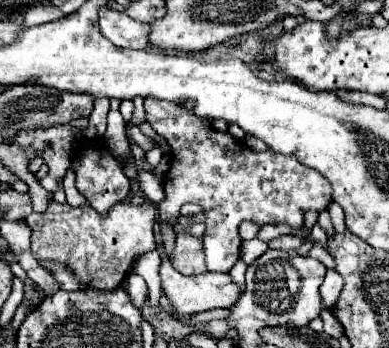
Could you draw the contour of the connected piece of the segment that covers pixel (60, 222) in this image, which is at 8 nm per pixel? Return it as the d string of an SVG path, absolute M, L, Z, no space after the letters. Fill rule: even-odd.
M52 199L44 213L30 213L26 225L32 229L32 255L36 261L52 259L64 265L78 279L80 291L114 291L128 277L136 259L156 249L156 217L158 209L152 203L136 207L120 201L112 205L106 215L102 215L92 209L90 203L72 207L68 203L58 203Z

